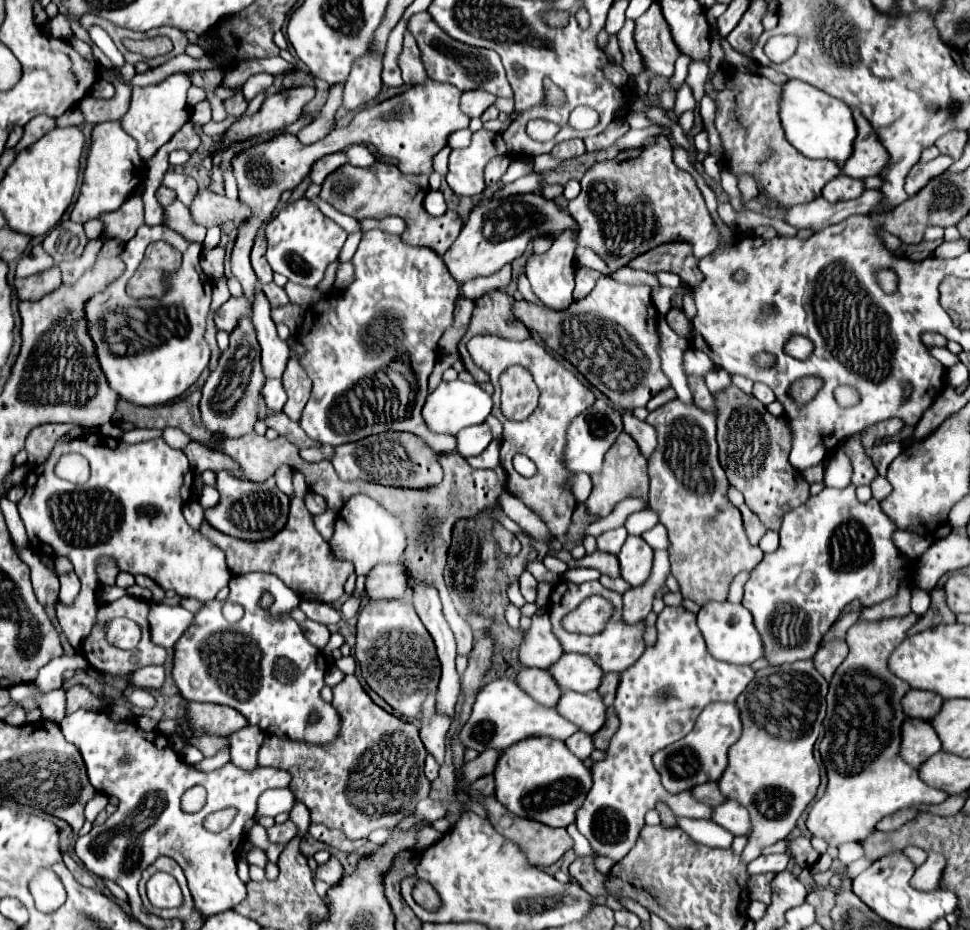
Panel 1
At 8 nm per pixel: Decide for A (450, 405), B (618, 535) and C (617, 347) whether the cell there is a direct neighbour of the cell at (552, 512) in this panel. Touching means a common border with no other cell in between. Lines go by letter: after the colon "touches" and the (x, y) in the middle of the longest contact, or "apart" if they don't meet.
A: touches (492, 403)
B: apart
C: touches (549, 350)

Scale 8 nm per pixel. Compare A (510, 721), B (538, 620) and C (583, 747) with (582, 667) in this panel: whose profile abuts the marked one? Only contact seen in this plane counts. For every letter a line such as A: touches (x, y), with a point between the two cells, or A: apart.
A: apart
B: touches (555, 660)
C: apart

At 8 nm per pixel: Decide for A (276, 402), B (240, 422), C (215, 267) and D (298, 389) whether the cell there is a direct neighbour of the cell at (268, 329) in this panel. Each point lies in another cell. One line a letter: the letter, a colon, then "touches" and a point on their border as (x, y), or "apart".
A: touches (272, 378)
B: touches (258, 344)
C: apart
D: touches (286, 365)

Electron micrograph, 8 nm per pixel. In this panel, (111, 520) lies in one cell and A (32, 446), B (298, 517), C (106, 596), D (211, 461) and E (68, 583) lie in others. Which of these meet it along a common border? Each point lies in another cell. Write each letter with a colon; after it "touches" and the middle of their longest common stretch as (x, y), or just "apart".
A: touches (48, 454)
B: touches (217, 546)
C: touches (96, 595)
D: touches (189, 462)
E: touches (78, 590)

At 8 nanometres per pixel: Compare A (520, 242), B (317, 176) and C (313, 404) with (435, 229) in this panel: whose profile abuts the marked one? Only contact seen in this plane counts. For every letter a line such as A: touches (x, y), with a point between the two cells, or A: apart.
A: touches (454, 239)
B: touches (333, 171)
C: touches (420, 245)

